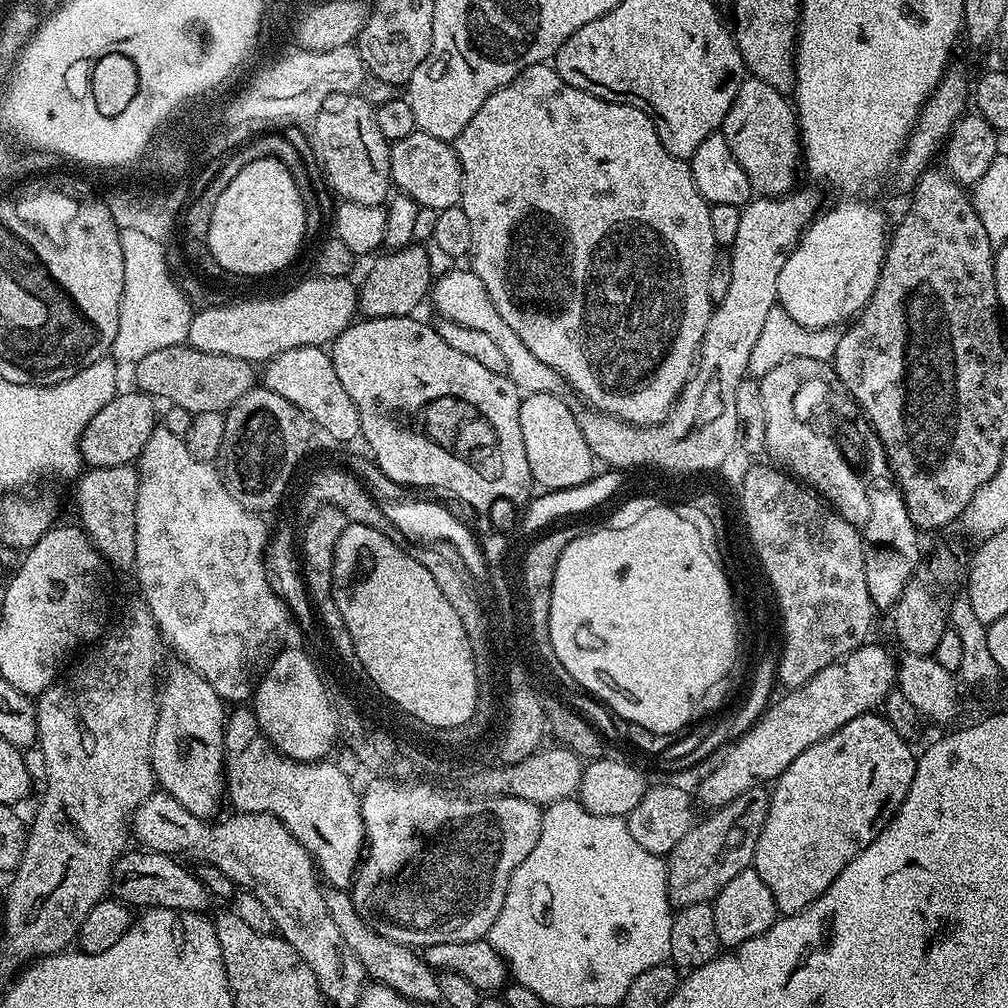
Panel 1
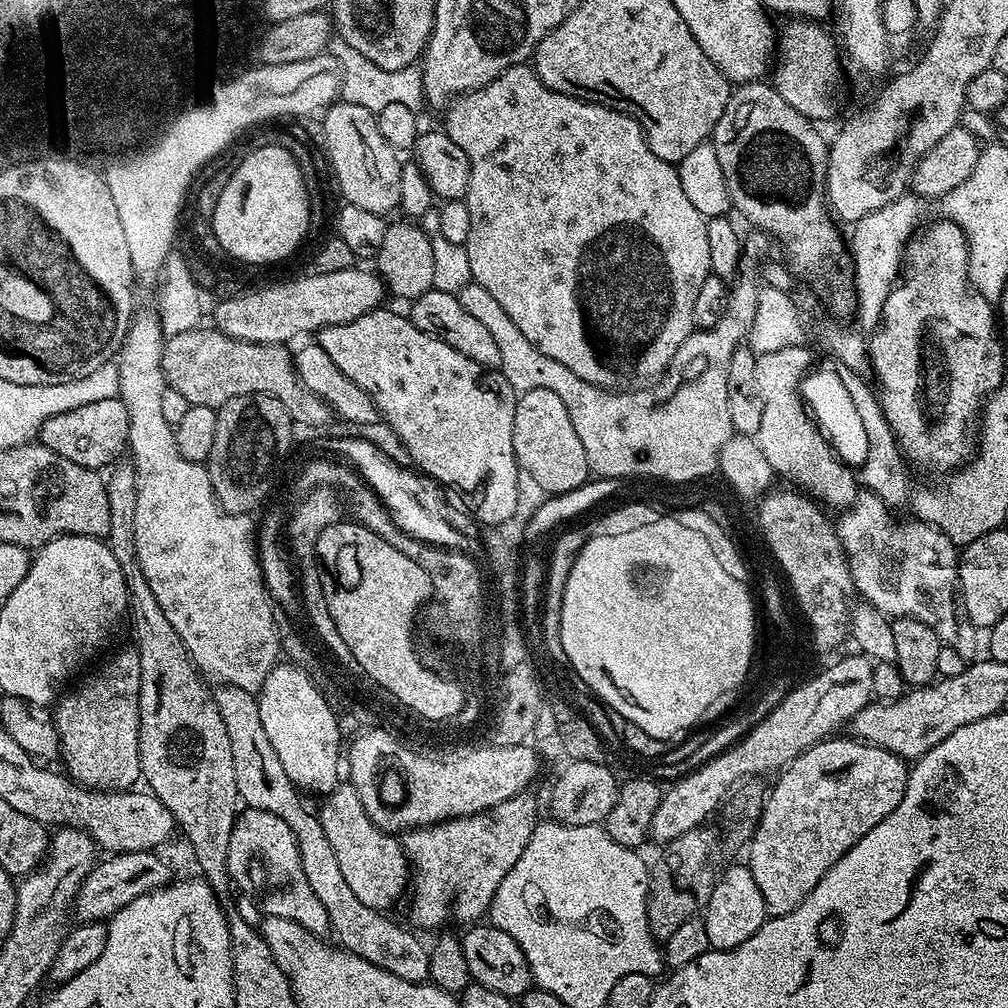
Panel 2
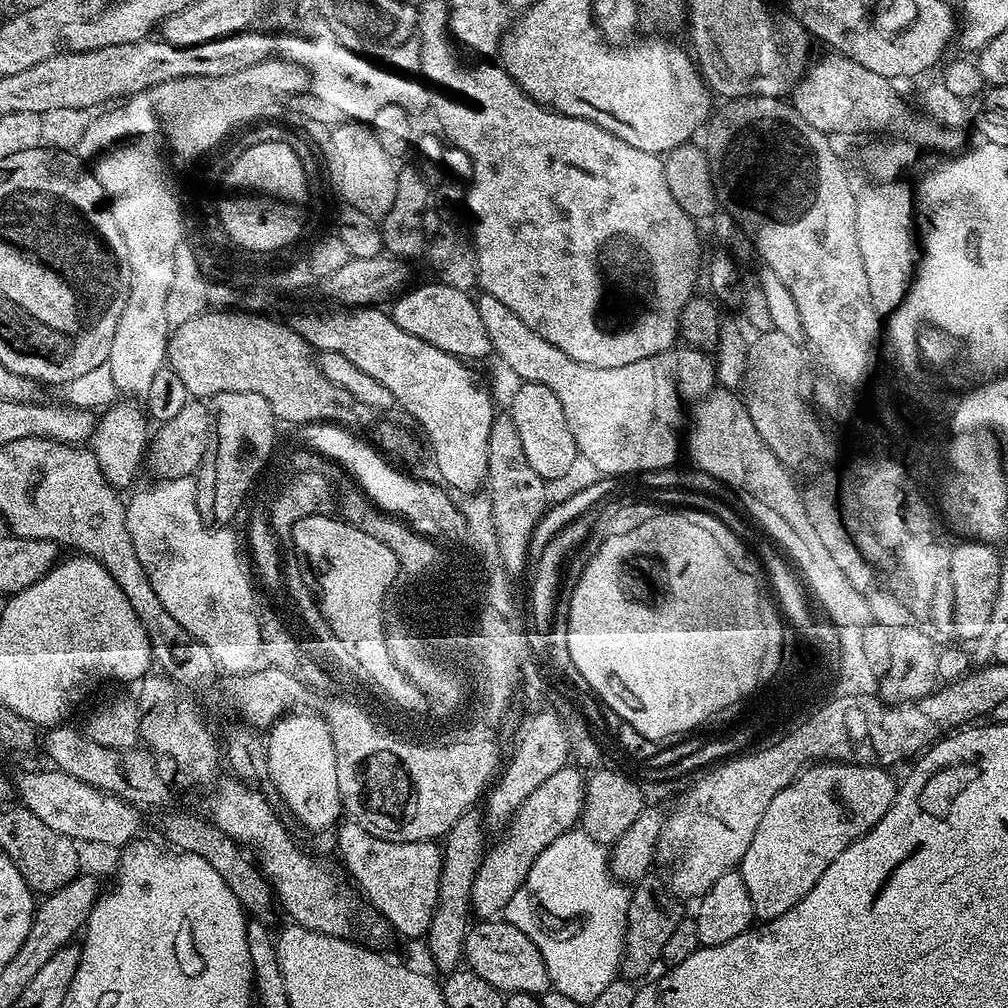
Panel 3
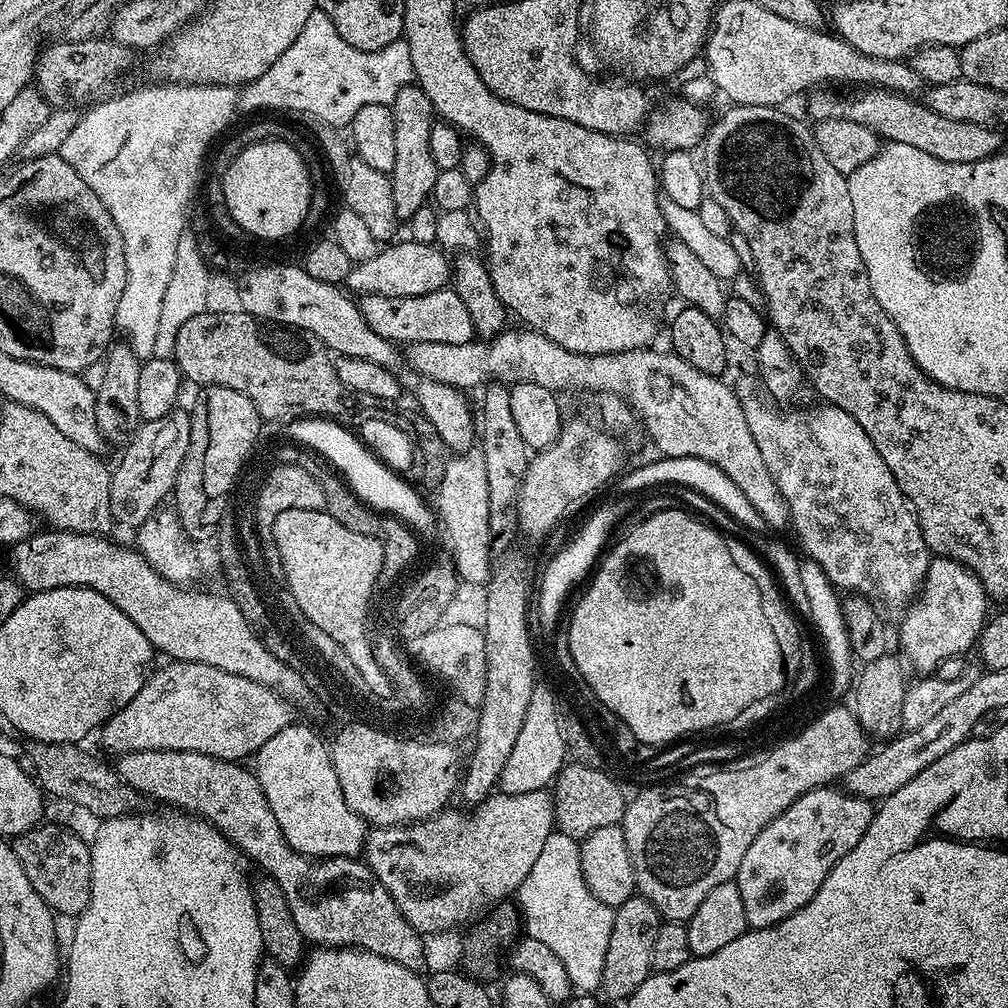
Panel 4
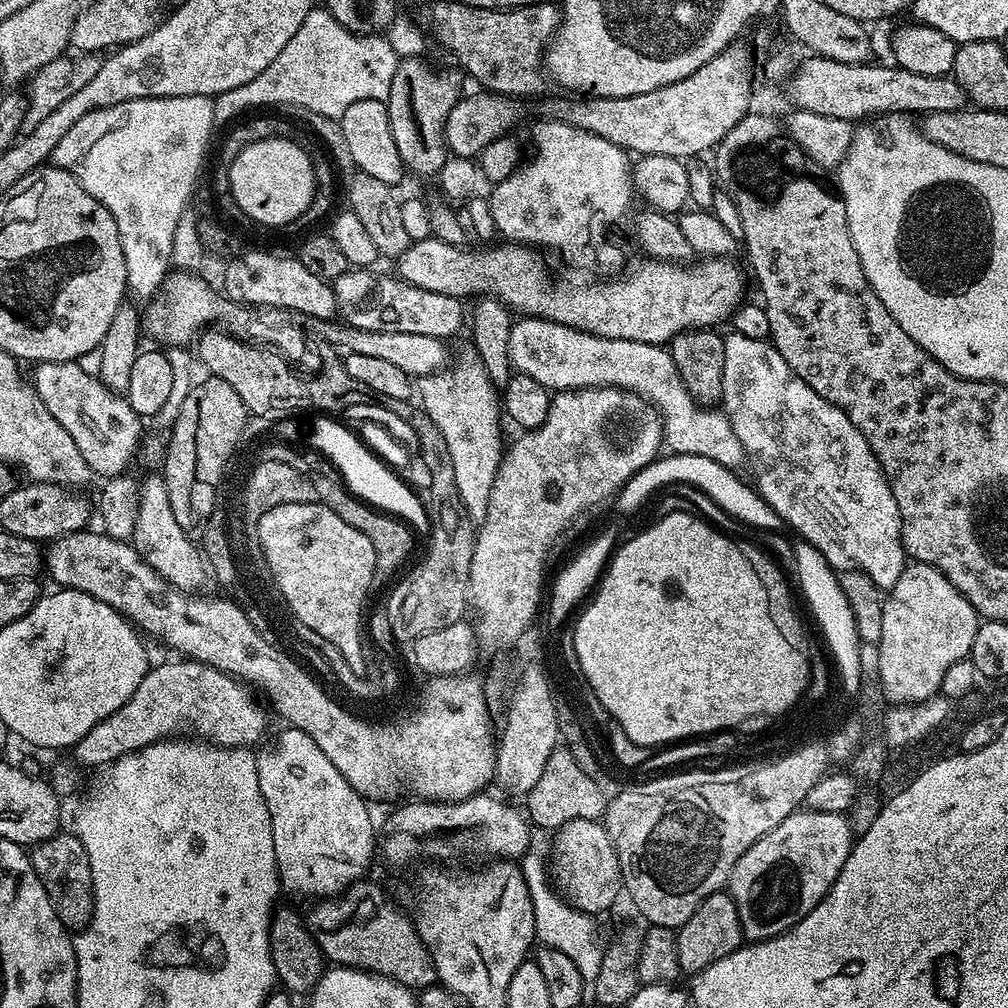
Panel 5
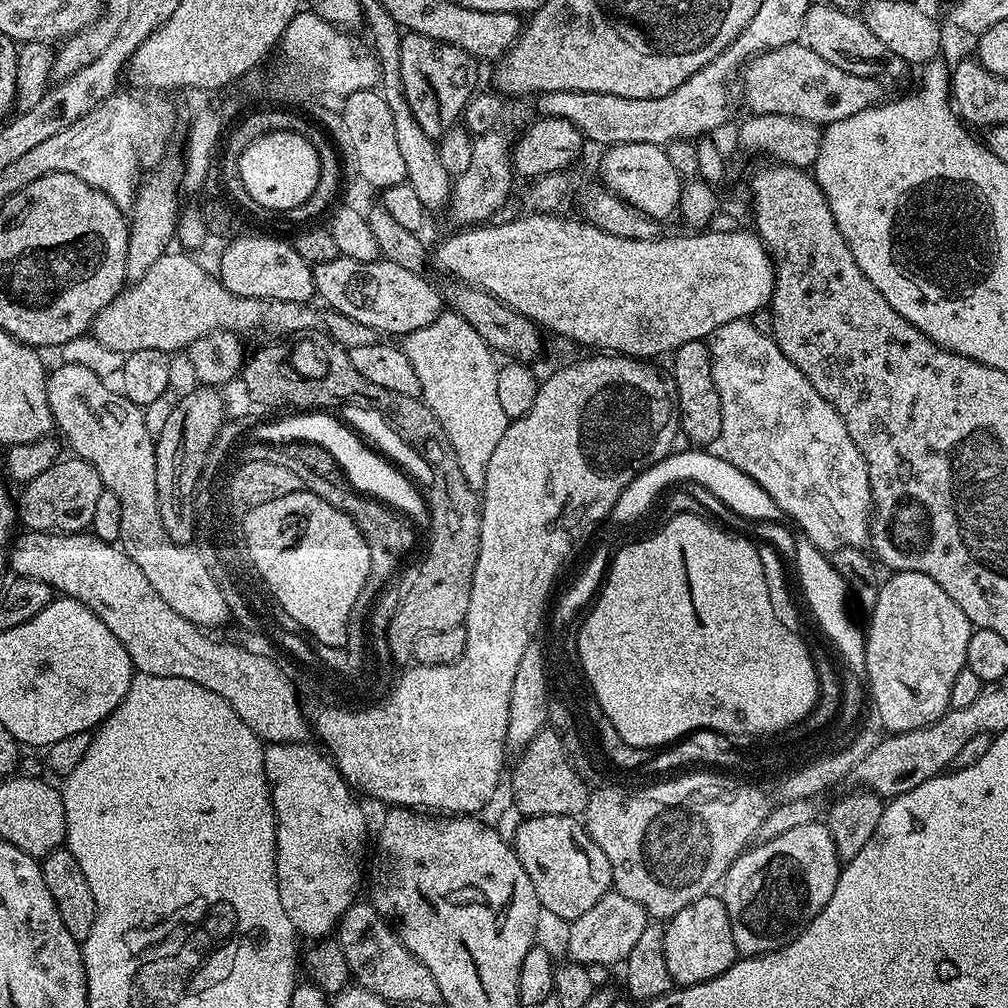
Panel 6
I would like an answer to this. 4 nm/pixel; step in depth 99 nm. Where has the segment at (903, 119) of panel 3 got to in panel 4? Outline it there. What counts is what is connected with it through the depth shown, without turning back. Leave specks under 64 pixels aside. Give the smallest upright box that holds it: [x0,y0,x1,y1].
[808,88,1001,162]

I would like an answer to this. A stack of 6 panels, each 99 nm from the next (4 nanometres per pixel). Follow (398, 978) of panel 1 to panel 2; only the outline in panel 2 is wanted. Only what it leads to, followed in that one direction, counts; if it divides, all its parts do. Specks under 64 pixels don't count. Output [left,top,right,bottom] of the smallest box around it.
[212,683,430,983]

